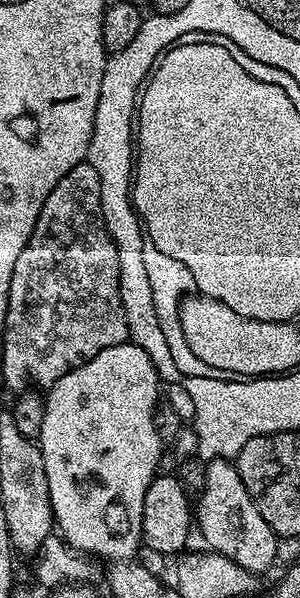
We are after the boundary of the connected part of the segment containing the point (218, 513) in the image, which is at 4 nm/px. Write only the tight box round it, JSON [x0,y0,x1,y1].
[195,460,279,574]

